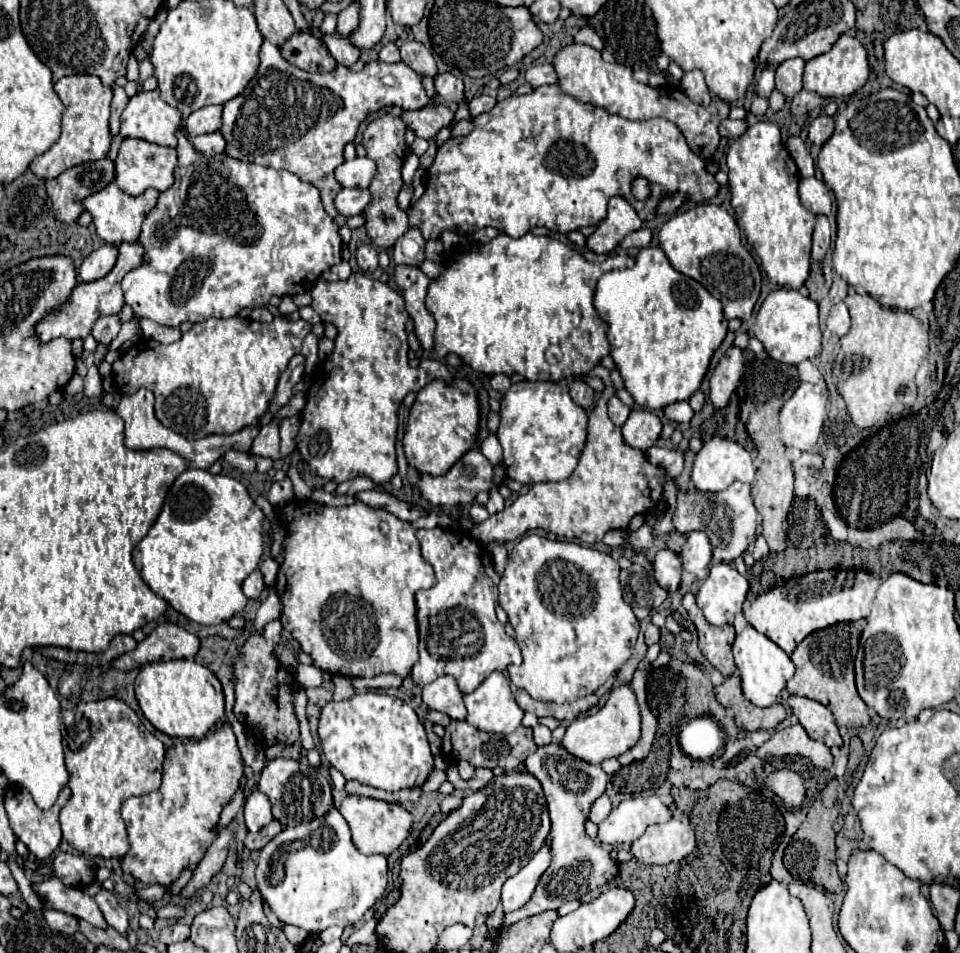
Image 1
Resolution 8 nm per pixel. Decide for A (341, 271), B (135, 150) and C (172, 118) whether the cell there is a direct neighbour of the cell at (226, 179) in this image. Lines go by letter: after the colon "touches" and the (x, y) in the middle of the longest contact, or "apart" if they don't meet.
A: touches (331, 267)
B: touches (173, 172)
C: touches (176, 137)

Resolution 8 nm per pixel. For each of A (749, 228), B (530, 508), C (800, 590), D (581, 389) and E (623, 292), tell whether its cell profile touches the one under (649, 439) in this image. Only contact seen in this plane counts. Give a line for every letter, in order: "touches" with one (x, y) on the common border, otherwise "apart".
A: apart
B: touches (627, 444)
C: apart
D: apart
E: touches (644, 409)

